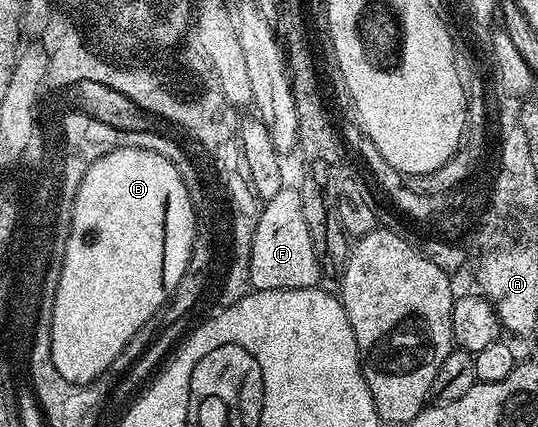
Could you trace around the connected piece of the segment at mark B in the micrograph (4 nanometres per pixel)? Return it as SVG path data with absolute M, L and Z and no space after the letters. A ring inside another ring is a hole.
M113 150L105 158L97 158L81 178L51 318L53 364L71 384L84 385L106 373L129 338L156 319L169 290L178 286L177 270L183 269L185 197L183 187L177 186L180 169L169 161L167 156L149 150Z

